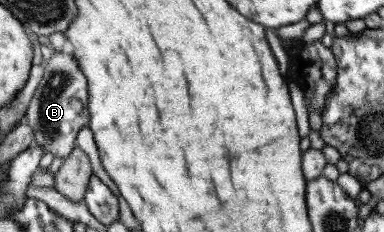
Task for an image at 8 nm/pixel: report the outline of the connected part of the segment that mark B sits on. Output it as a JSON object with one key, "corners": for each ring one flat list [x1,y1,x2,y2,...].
{"corners":[[63,52,51,54,44,64,39,80,25,110,23,121,32,129,32,143,40,145,44,153,61,159,74,148,76,133,82,125,88,125,86,79,72,55]]}

